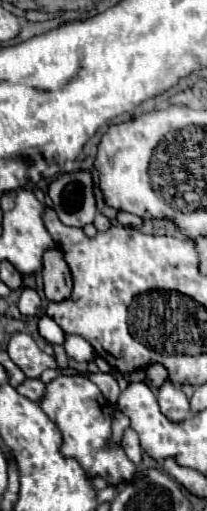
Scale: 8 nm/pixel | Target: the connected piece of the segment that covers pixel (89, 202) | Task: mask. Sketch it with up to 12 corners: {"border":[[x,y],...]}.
{"border":[[71,170],[49,184],[67,226],[91,224],[93,176]]}

